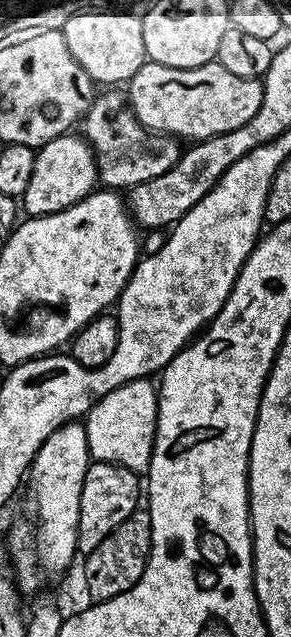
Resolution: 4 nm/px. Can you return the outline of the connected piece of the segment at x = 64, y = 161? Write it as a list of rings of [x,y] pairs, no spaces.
[[[71,136],[55,137],[36,150],[35,171],[31,171],[31,183],[27,183],[27,191],[23,198],[23,209],[28,216],[42,217],[55,211],[63,211],[82,201],[88,193],[94,192],[99,178],[93,148],[84,136]]]

